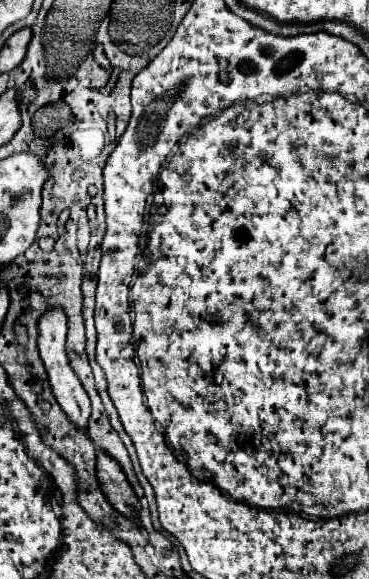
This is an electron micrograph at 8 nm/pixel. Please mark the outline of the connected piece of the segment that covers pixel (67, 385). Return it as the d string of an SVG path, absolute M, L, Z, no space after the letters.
M62 308L46 310L38 320L38 350L40 350L40 358L44 360L44 366L46 366L50 384L52 384L52 392L54 392L58 404L62 406L62 410L68 414L68 418L78 428L86 430L88 416L90 416L90 398L88 398L86 390L82 388L78 376L70 368L70 360L66 354L66 332L68 332L68 318L66 318L64 310Z

